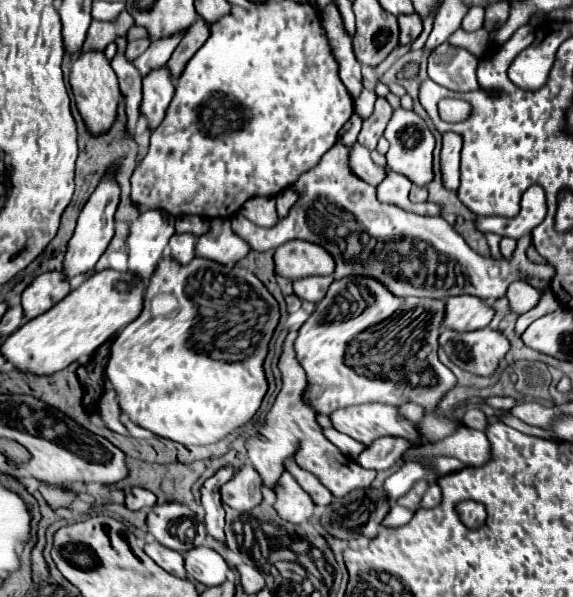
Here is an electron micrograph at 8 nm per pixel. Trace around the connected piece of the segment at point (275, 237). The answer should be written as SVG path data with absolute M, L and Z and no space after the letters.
M337 143L329 149L317 167L309 169L293 185L299 191L299 201L291 207L285 219L265 229L251 223L241 213L230 218L235 234L245 239L251 250L263 252L277 249L291 239L307 239L323 245L335 259L335 277L371 275L385 283L393 295L401 297L449 297L449 295L477 295L495 301L503 297L509 283L523 281L527 273L539 273L541 281L551 281L555 267L549 263L533 263L526 256L531 236L517 241L513 257L485 259L469 249L465 239L441 217L421 217L403 211L395 205L377 201L375 187L357 179L349 171L351 147Z

